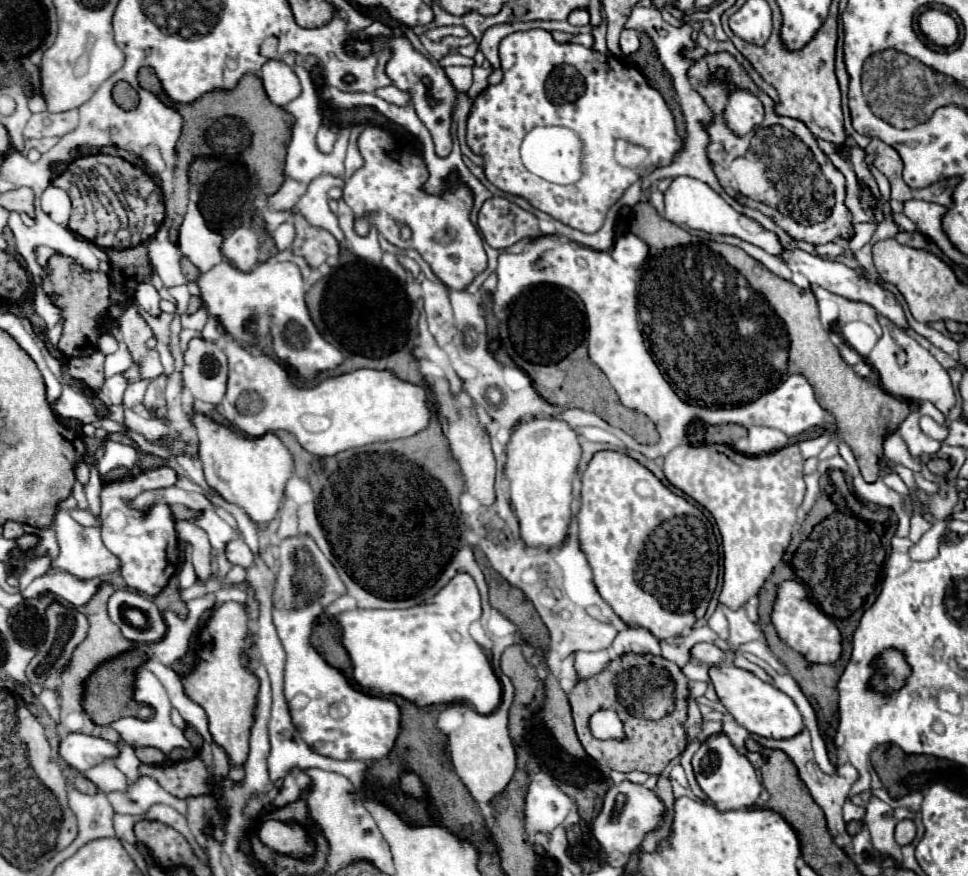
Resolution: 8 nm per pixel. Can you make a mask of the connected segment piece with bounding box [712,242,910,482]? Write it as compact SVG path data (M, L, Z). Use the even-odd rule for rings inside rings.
M712 242L712 250L718 252L730 266L734 266L750 282L752 288L764 294L764 298L770 302L776 314L784 320L790 334L788 374L802 374L814 386L818 404L836 418L838 434L852 448L862 476L866 478L866 482L874 482L880 472L878 460L882 456L882 442L886 434L894 434L898 426L906 420L906 416L910 414L910 404L906 400L894 398L892 394L884 392L880 386L874 386L868 380L860 378L852 370L852 366L848 366L842 360L838 348L830 342L828 332L820 324L818 304L810 290L802 290L796 284L774 276L772 272L756 276L752 272L756 262L736 246Z

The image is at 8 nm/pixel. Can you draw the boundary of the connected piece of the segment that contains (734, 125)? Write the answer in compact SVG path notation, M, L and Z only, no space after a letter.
M745 89L732 91L731 100L726 108L726 122L736 134L750 132L764 118L764 108L760 100Z

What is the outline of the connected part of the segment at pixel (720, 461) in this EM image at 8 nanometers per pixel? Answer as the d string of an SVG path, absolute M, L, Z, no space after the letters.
M704 444L704 446L678 446L664 458L664 476L666 480L682 490L686 496L702 504L716 520L716 526L722 536L724 548L724 584L720 592L720 602L732 610L744 606L748 598L758 594L762 584L772 574L778 560L782 560L784 550L790 544L792 530L796 524L796 512L804 498L804 458L796 444L786 446L772 454L762 456L744 456L724 444Z

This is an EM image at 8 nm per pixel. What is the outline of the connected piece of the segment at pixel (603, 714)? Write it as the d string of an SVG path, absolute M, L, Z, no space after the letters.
M598 710L590 718L590 730L592 730L592 736L600 738L600 740L622 740L622 738L626 738L622 720L618 718L618 714L614 710Z

